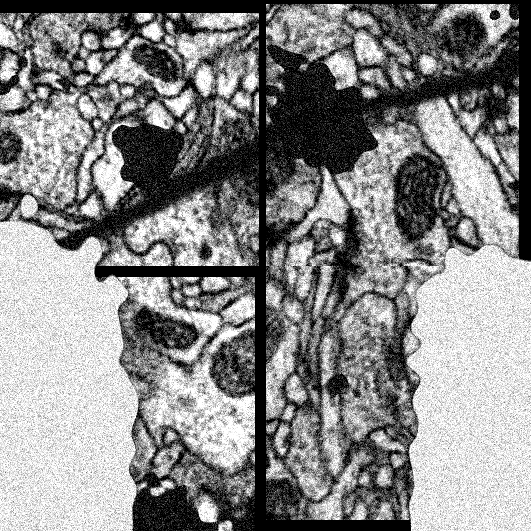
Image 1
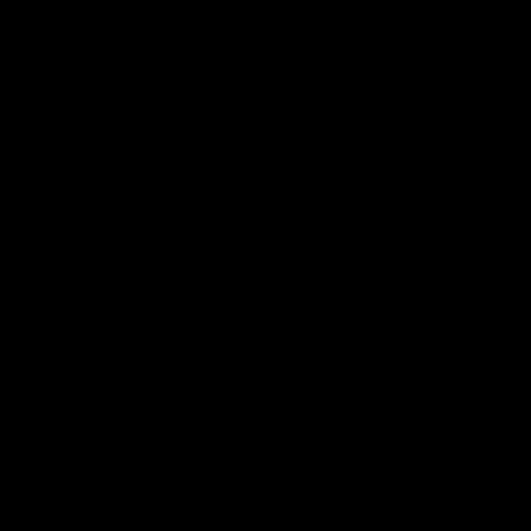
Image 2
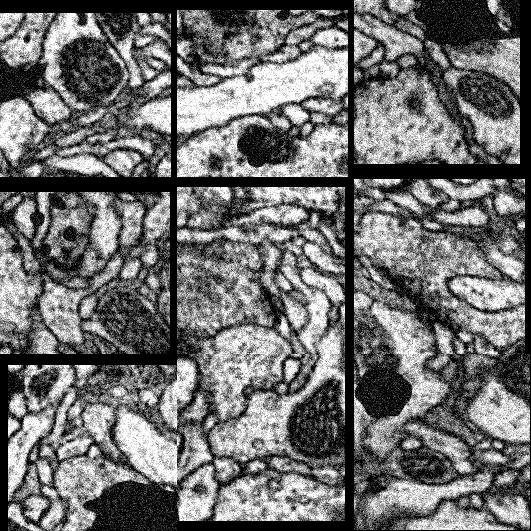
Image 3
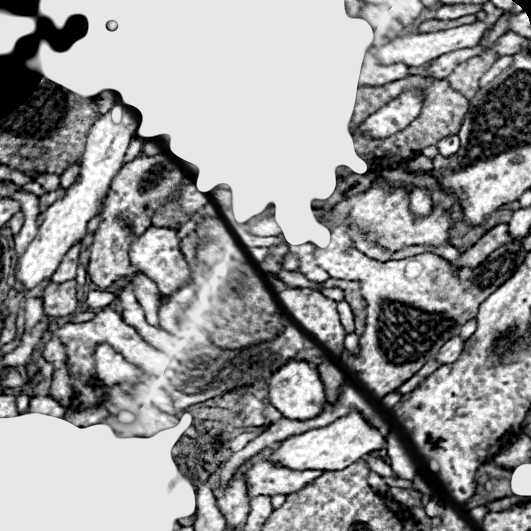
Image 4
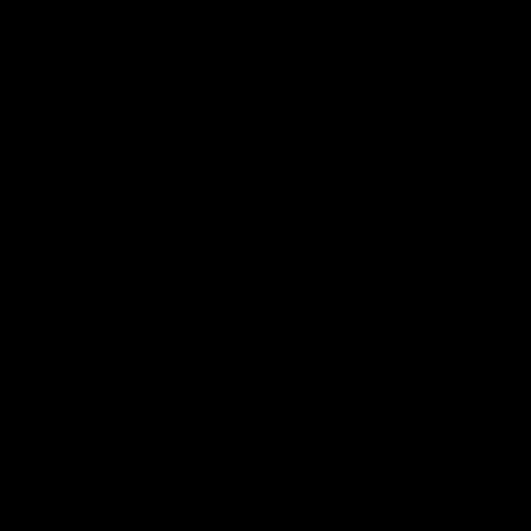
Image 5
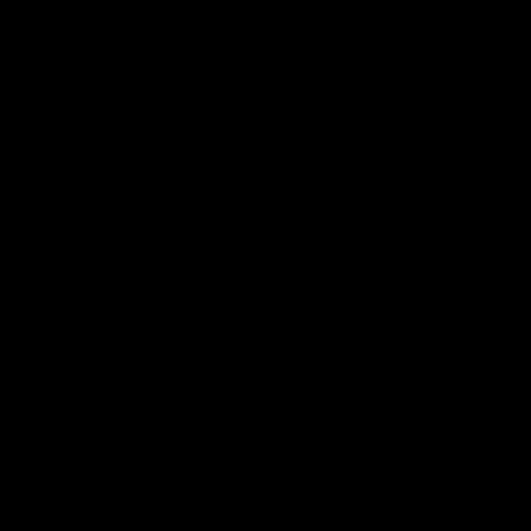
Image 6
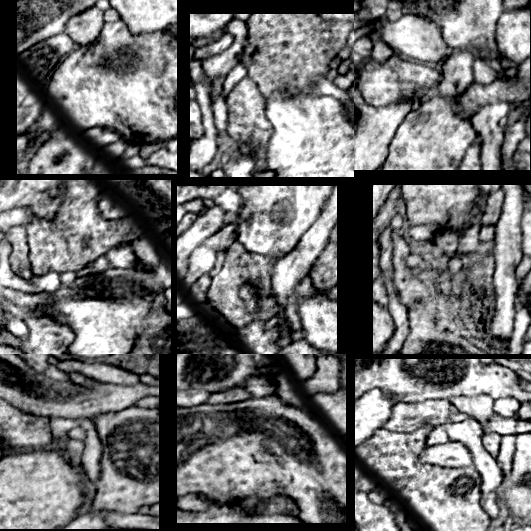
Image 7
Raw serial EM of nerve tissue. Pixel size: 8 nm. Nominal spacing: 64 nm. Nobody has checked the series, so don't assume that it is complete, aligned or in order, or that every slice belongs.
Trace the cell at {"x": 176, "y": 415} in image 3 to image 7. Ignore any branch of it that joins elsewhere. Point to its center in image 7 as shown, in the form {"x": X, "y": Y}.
{"x": 329, "y": 326}

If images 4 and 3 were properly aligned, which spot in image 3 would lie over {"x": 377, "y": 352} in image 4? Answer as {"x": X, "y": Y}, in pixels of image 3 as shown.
{"x": 287, "y": 421}

